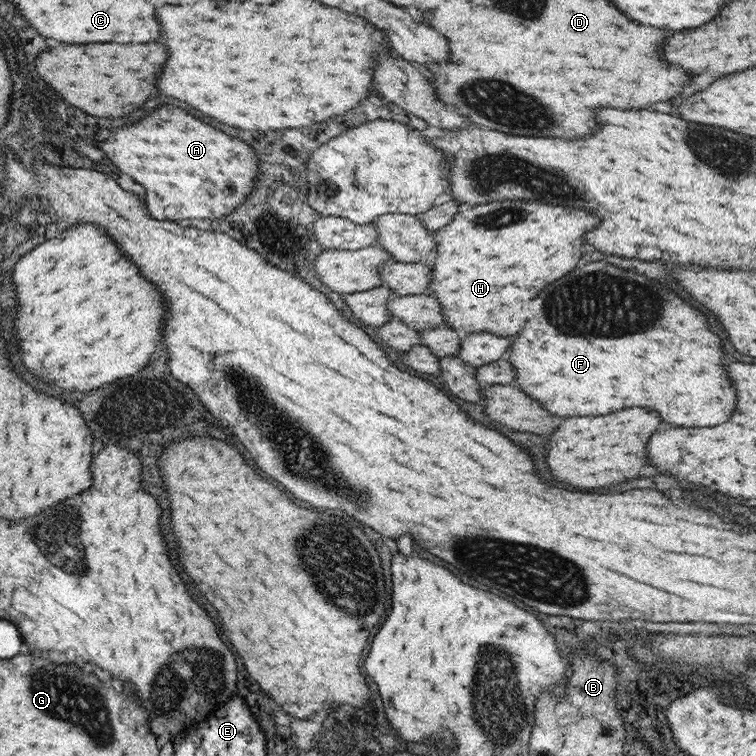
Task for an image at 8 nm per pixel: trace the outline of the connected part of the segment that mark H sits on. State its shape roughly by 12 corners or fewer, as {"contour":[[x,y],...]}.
{"contour":[[501,200],[432,239],[446,326],[515,334],[597,220]]}

